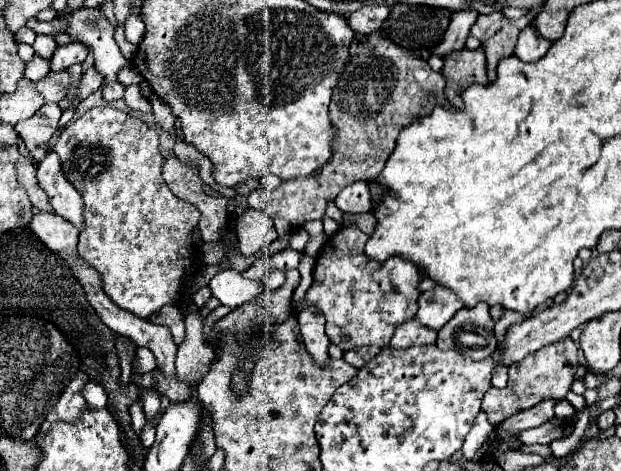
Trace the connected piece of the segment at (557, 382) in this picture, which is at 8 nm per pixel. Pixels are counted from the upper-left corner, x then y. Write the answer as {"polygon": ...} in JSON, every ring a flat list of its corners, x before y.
{"polygon":[[570,337,556,341,552,345,546,345,546,347,538,349,536,353,528,355,526,359,522,359,520,363,512,365,508,385,504,389,488,389,482,399,482,409,488,413,490,425,498,427,504,419,512,417,518,411,538,405,544,397,564,399,566,393,570,391,572,375,574,375,576,367,578,367,578,351]]}

